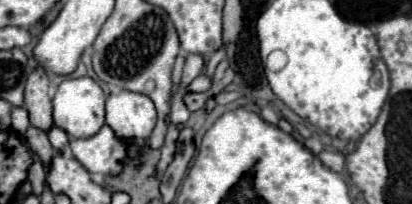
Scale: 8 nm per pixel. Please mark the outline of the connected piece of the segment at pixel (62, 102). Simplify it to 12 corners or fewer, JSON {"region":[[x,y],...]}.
{"region":[[65,78],[53,124],[89,138],[105,124],[105,92],[89,78]]}

